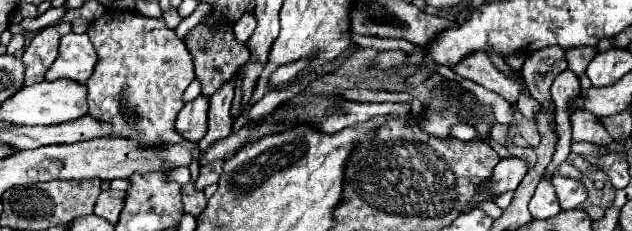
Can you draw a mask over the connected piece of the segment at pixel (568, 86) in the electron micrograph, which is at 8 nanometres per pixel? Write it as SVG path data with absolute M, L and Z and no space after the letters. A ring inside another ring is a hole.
M564 70L556 76L552 84L552 100L556 104L556 128L558 128L558 146L552 161L545 170L545 177L551 178L554 171L568 156L568 144L570 144L570 114L568 114L568 102L580 94L580 80L572 70Z

